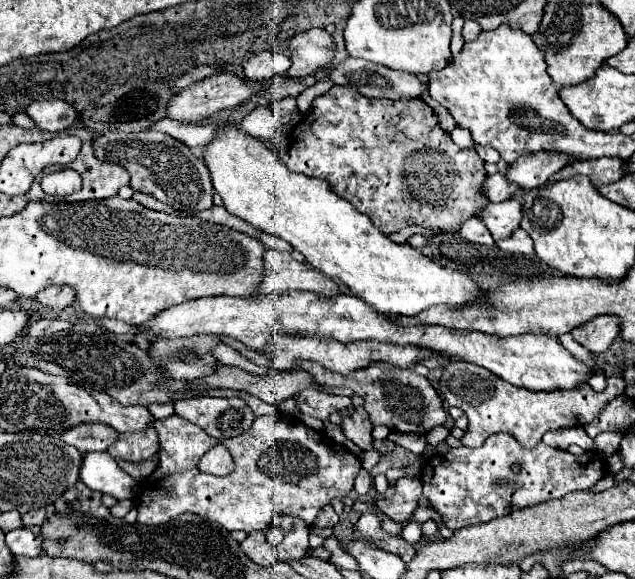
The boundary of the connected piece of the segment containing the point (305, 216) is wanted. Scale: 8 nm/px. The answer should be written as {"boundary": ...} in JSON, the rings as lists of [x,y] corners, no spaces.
{"boundary":[[[227,124],[225,130],[219,132],[205,146],[205,160],[215,190],[223,198],[223,206],[229,214],[247,220],[259,230],[277,234],[279,238],[287,240],[295,250],[299,250],[307,258],[311,266],[315,266],[329,278],[341,280],[345,286],[349,286],[353,296],[365,300],[375,310],[397,316],[417,316],[425,308],[439,304],[445,304],[449,310],[463,310],[465,306],[483,302],[481,296],[485,296],[485,292],[465,272],[441,266],[409,244],[393,242],[387,234],[373,226],[369,216],[357,212],[347,200],[331,192],[323,180],[291,172],[261,140],[239,132],[235,124]]]}

